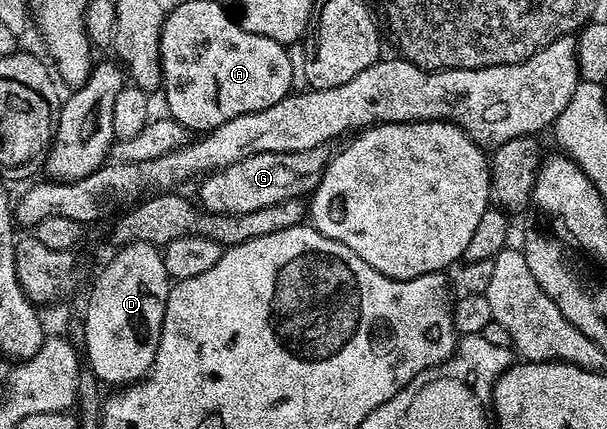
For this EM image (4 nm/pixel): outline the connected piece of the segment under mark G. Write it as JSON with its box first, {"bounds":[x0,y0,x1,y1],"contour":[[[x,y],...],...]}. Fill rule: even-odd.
{"bounds":[199,146,330,216],"contour":[[[323,146],[297,152],[250,154],[250,158],[242,158],[242,162],[234,162],[230,166],[209,172],[199,181],[199,207],[219,216],[245,216],[251,212],[272,208],[275,204],[307,197],[315,192],[324,167],[328,165],[330,152],[327,151],[329,149]]]}

